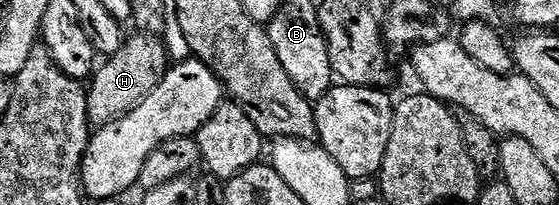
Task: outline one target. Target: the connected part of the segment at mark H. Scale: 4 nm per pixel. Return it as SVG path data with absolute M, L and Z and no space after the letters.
M134 32L134 35L127 37L122 44L121 49L117 51L117 53L111 55L105 62L107 62L103 67L102 65L94 72L93 76L89 79L88 82L88 89L86 91L86 99L88 100L88 116L90 117L91 123L95 127L99 126L107 126L109 122L115 122L117 118L123 118L126 113L129 112L132 108L136 108L138 105L140 105L143 100L145 100L146 97L150 95L152 92L152 88L156 88L158 85L162 83L164 80L164 76L166 75L167 70L170 69L172 65L172 58L169 58L168 55L166 55L166 46L164 43L162 43L163 39L161 37L152 35L152 34L144 34L141 32Z

